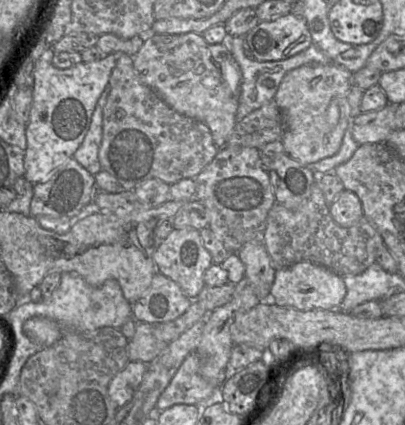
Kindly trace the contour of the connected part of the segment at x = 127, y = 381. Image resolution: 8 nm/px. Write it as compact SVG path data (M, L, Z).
M128 362L110 381L107 393L118 408L130 402L134 391L139 387L147 365L141 362Z

